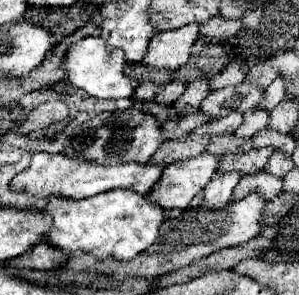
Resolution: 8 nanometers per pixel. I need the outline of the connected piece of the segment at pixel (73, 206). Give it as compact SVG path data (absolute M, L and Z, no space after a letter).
M114 188L86 200L50 198L42 212L52 218L52 226L44 234L52 248L64 250L66 254L82 250L96 260L132 260L136 254L156 242L164 216L160 206L154 206L142 194L134 194L130 188Z

